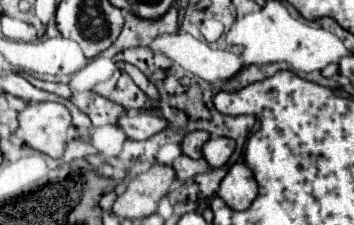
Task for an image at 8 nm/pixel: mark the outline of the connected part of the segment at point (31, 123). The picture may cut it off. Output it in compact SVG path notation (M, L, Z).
M37 102L37 104L27 104L27 108L23 112L19 112L17 136L29 148L43 152L51 158L61 158L65 144L67 144L67 128L69 126L71 126L71 114L63 104L59 104L59 102Z

